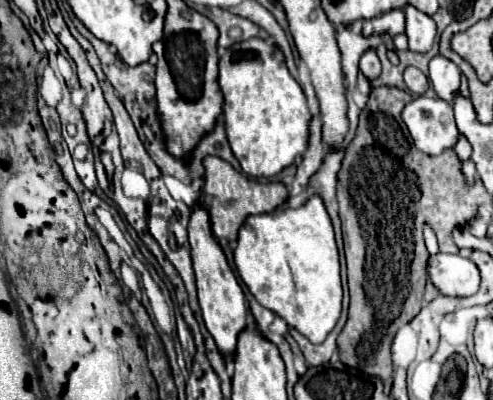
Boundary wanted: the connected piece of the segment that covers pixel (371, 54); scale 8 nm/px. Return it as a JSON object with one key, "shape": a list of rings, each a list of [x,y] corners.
{"shape":[[[369,50],[365,52],[365,56],[361,58],[361,72],[365,74],[365,78],[371,82],[375,78],[379,78],[379,72],[381,72],[381,62],[375,54],[375,50]]]}

